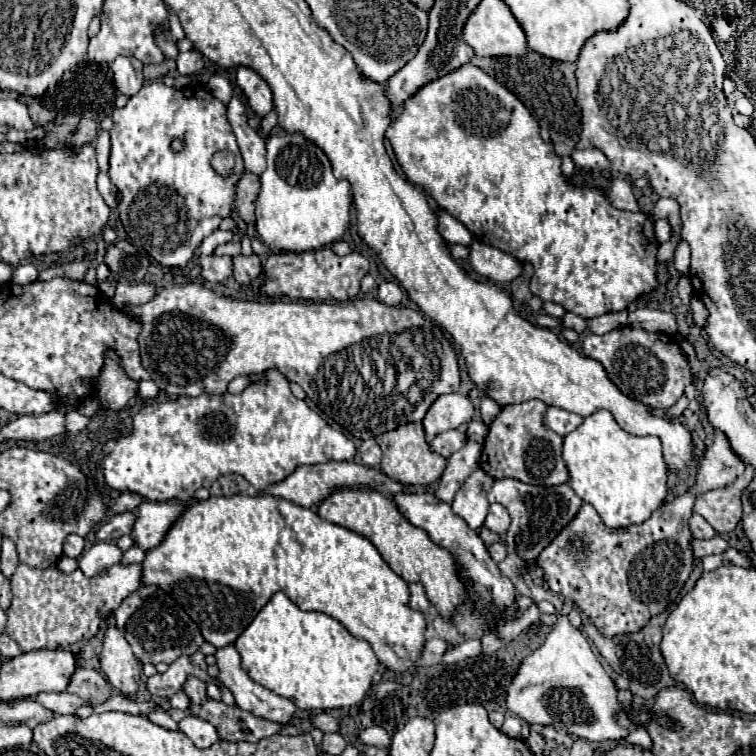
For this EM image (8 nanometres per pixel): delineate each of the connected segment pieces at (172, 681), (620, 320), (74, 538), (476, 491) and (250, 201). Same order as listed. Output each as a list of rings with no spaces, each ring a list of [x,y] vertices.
[[[181,656],[181,658],[177,658],[175,662],[169,664],[169,670],[167,670],[167,672],[151,676],[151,678],[147,680],[147,690],[151,692],[153,698],[171,698],[173,694],[177,694],[177,692],[183,688],[187,676],[197,676],[197,678],[205,680],[205,684],[213,682],[213,684],[217,684],[219,688],[223,688],[221,680],[209,676],[203,668],[195,666],[189,656]]]
[[[625,310],[621,314],[619,312],[603,314],[603,316],[587,320],[587,328],[593,334],[607,334],[607,332],[611,332],[615,328],[623,328],[623,326],[627,326],[627,312]]]
[[[69,534],[65,540],[65,546],[63,546],[63,554],[71,556],[71,558],[79,558],[83,552],[83,544],[85,544],[85,540],[81,536]]]
[[[475,470],[451,502],[453,512],[461,516],[471,530],[479,530],[485,522],[485,516],[489,510],[485,490],[489,484],[491,484],[491,476],[485,474],[483,470]]]
[[[245,172],[245,176],[239,180],[237,184],[237,198],[235,198],[235,206],[239,216],[247,222],[249,230],[255,224],[255,200],[257,200],[257,192],[259,192],[259,176]]]

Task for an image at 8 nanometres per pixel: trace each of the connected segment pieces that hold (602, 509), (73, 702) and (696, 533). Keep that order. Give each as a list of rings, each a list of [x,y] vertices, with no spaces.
[[[607,410],[587,416],[581,426],[565,436],[563,460],[571,476],[569,486],[583,502],[597,510],[609,528],[641,524],[665,502],[669,486],[661,440],[625,432]]]
[[[41,692],[41,694],[37,696],[37,700],[39,700],[45,708],[49,708],[49,710],[53,710],[53,712],[59,712],[59,714],[73,714],[79,706],[87,704],[83,698],[79,698],[79,696],[75,696],[75,694],[69,694],[69,692],[59,692],[59,694]]]
[[[693,514],[689,526],[691,526],[693,538],[713,538],[713,536],[717,536],[715,528],[703,516],[699,516],[699,514]]]

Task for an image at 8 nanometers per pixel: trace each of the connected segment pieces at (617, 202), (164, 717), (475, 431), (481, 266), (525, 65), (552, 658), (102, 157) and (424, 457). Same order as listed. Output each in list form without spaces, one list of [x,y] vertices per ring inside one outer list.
[[[617,176],[615,182],[611,184],[611,190],[607,194],[607,200],[617,208],[617,210],[627,210],[627,212],[641,212],[635,192],[631,188],[631,182],[623,176]]]
[[[153,710],[147,718],[149,718],[153,724],[157,724],[157,726],[163,726],[163,728],[167,728],[167,730],[177,730],[177,722],[175,722],[167,712],[163,712],[163,710]]]
[[[471,421],[468,424],[467,437],[470,440],[474,440],[480,444],[483,444],[488,432],[489,427],[487,427],[487,425],[482,421]]]
[[[473,242],[471,244],[471,254],[469,254],[469,264],[481,274],[487,276],[493,282],[507,284],[515,280],[521,274],[521,262],[507,252],[501,252],[499,248],[493,248],[483,242]]]
[[[527,50],[525,56],[513,58],[513,56],[499,56],[499,58],[479,58],[473,56],[471,60],[475,66],[485,70],[489,74],[489,68],[493,68],[493,76],[499,84],[507,86],[509,92],[513,92],[537,120],[545,120],[549,124],[551,140],[555,146],[557,156],[571,156],[575,150],[575,144],[579,140],[581,130],[581,108],[577,104],[577,80],[575,80],[575,64],[573,62],[557,62],[551,58],[545,58],[533,50]]]
[[[563,614],[557,618],[545,642],[519,664],[517,674],[507,688],[505,702],[507,708],[529,726],[549,724],[555,730],[565,730],[567,734],[589,742],[623,740],[629,734],[615,718],[623,712],[623,704],[617,698],[613,678],[605,672],[581,630],[573,628]]]
[[[99,130],[99,138],[95,140],[95,150],[97,150],[99,170],[101,170],[101,172],[107,172],[109,170],[111,150],[110,134],[108,131]]]
[[[403,424],[401,428],[389,430],[377,438],[377,444],[383,450],[381,470],[393,480],[407,486],[429,486],[441,478],[447,466],[447,460],[443,456],[437,456],[425,442],[425,432],[421,424]]]

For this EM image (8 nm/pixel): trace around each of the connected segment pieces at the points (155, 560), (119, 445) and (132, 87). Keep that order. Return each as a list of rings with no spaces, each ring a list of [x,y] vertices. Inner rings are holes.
[[[235,494],[235,496],[209,496],[207,500],[191,500],[183,514],[171,524],[171,528],[167,530],[163,542],[151,550],[147,550],[145,554],[145,560],[143,560],[143,586],[157,586],[161,588],[163,592],[169,592],[177,604],[181,604],[185,608],[185,612],[189,612],[191,620],[201,628],[201,634],[203,638],[213,644],[215,648],[225,648],[229,644],[233,644],[239,634],[253,622],[253,618],[257,616],[257,612],[269,602],[269,598],[275,594],[275,592],[285,592],[301,610],[315,610],[315,612],[323,612],[335,620],[339,620],[355,638],[361,638],[361,640],[367,640],[379,662],[385,664],[389,670],[393,670],[395,674],[401,674],[405,670],[411,668],[413,662],[417,662],[417,658],[421,656],[423,652],[423,644],[425,644],[425,618],[421,612],[417,610],[411,610],[409,608],[409,586],[407,582],[397,576],[381,558],[381,554],[377,552],[377,548],[367,540],[363,538],[361,534],[355,534],[343,526],[337,526],[337,524],[331,524],[323,518],[319,518],[315,512],[311,512],[309,508],[303,508],[299,504],[293,504],[285,498],[279,498],[279,496],[271,496],[271,494],[257,494],[257,496],[247,496],[247,494]]]
[[[271,368],[263,382],[251,382],[241,394],[201,394],[197,398],[179,396],[169,402],[155,402],[143,406],[133,418],[133,430],[119,434],[103,444],[101,472],[107,486],[113,490],[127,490],[147,500],[157,502],[189,502],[197,488],[209,488],[223,474],[241,474],[255,490],[265,490],[271,484],[285,480],[297,466],[321,464],[331,460],[353,460],[355,444],[333,426],[329,426],[305,400],[299,400],[289,390],[289,380]]]
[[[117,56],[111,64],[113,78],[115,78],[115,88],[119,94],[133,96],[141,90],[145,78],[141,72],[143,64],[137,58],[127,58],[127,56]]]

